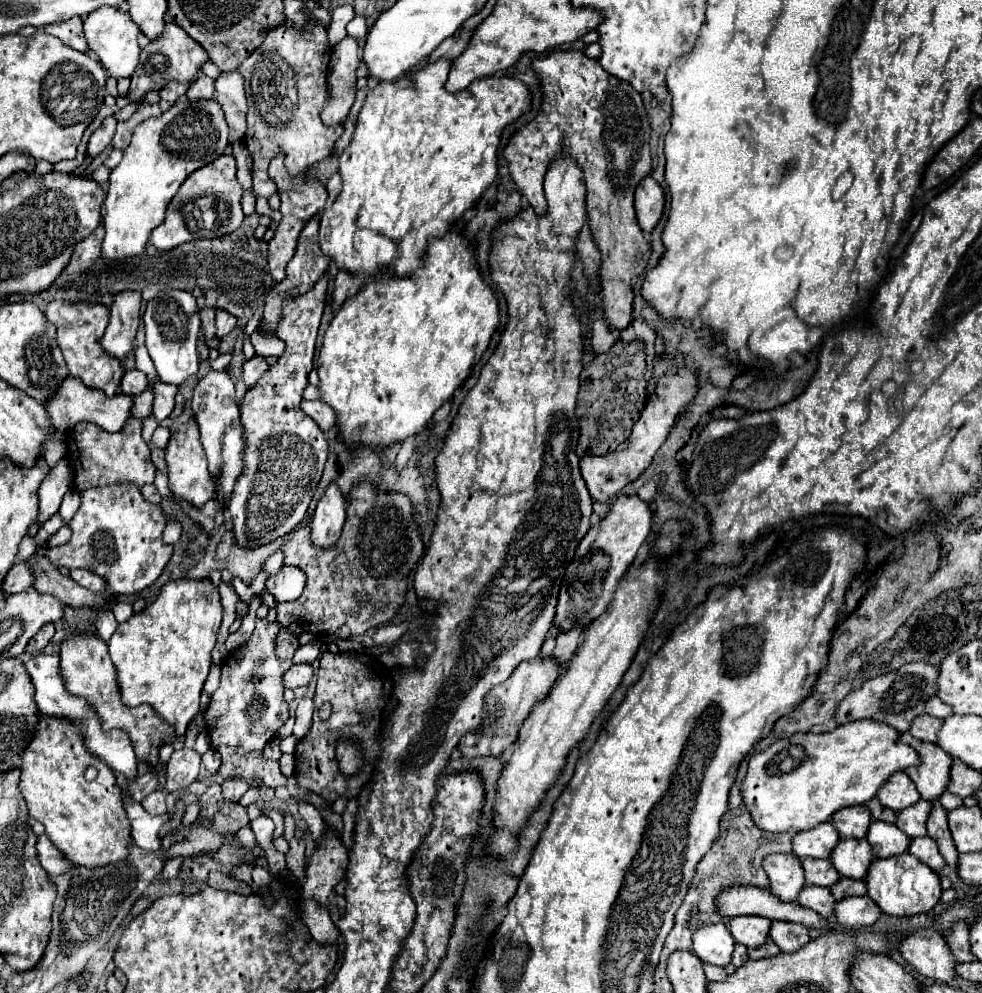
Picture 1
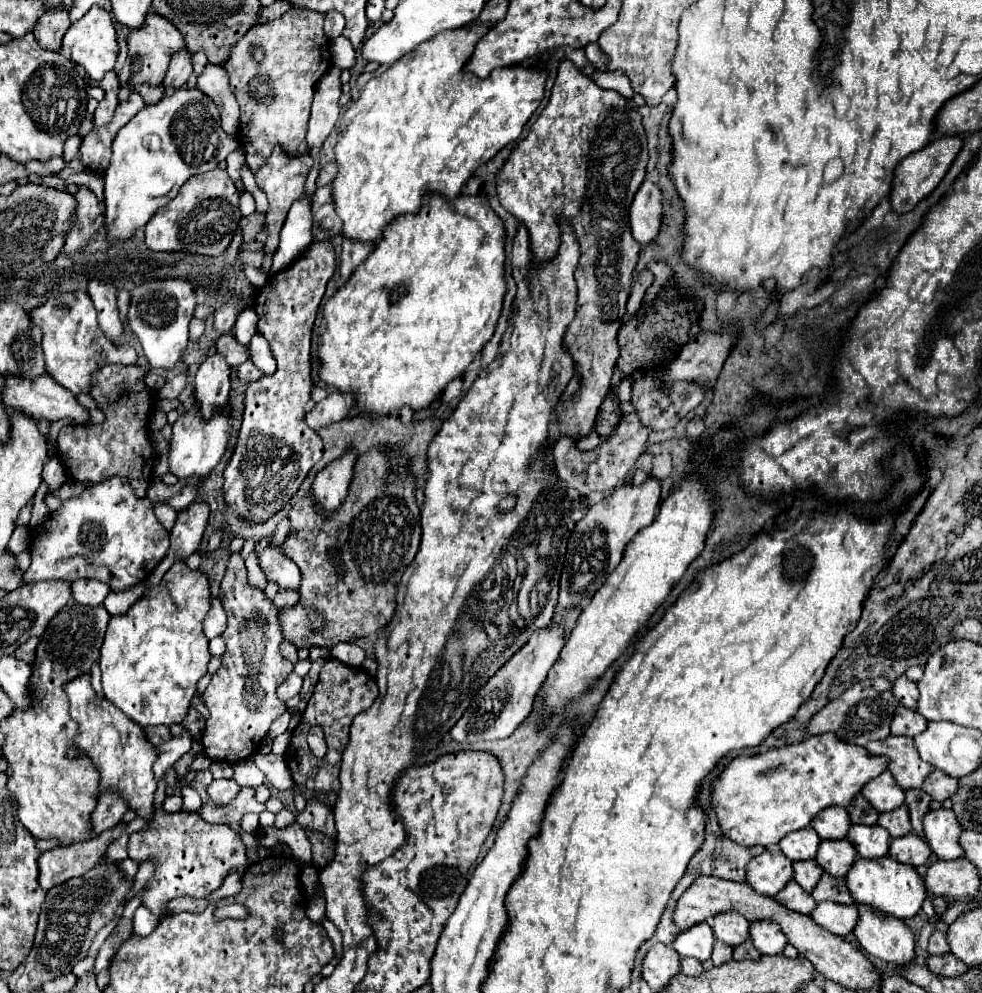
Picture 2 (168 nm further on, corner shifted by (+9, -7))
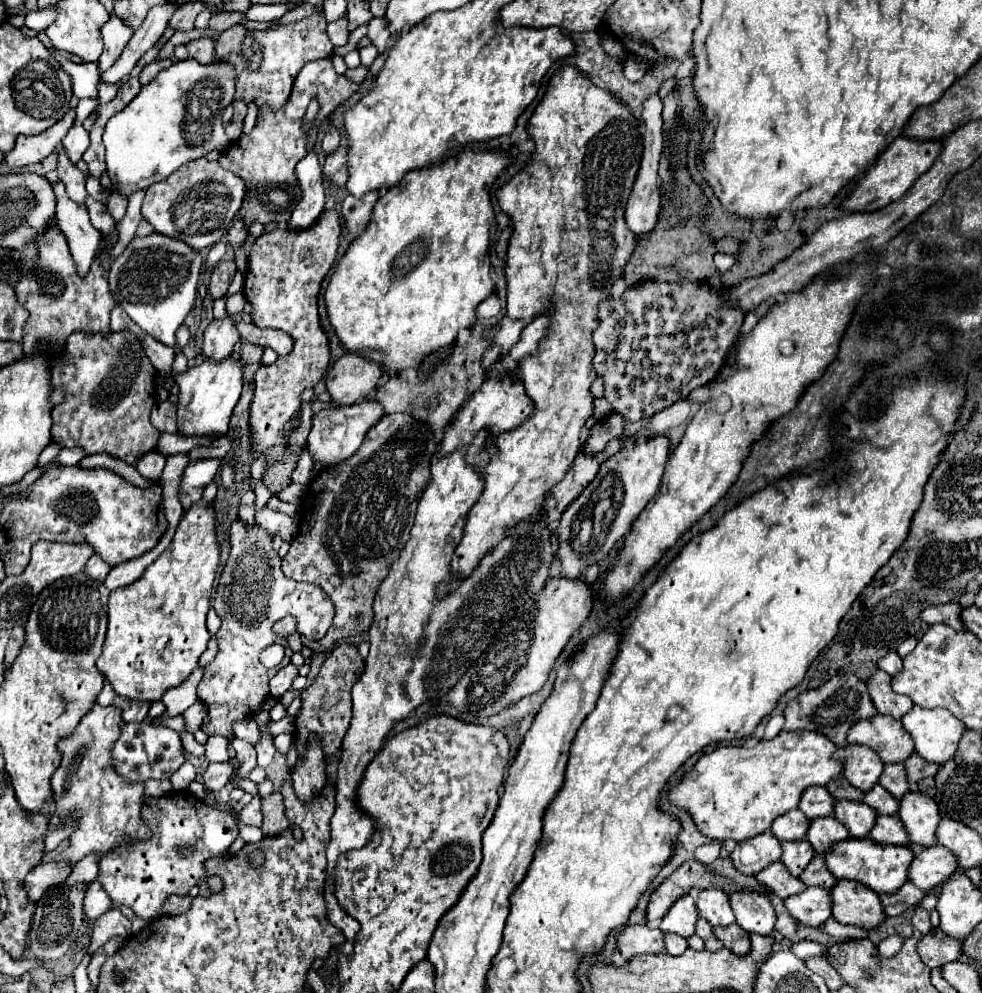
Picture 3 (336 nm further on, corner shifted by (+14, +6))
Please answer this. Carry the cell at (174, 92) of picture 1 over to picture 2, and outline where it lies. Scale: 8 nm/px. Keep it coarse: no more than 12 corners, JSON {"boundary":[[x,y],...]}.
{"boundary":[[176,51],[162,85],[172,91],[192,75],[192,53]]}

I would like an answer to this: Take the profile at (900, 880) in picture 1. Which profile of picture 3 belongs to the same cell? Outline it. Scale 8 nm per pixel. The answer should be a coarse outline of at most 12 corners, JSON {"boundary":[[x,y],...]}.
{"boundary":[[847,838],[825,860],[835,878],[895,894],[909,846]]}

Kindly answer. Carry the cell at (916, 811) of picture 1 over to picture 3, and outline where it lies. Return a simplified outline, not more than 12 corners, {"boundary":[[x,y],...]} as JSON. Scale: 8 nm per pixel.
{"boundary":[[883,786],[869,790],[863,802],[879,816],[895,816],[899,802]]}

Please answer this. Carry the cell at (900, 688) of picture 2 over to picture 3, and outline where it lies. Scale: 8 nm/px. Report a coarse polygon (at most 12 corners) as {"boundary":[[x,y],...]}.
{"boundary":[[897,652],[881,658],[879,668],[897,676],[903,664]]}

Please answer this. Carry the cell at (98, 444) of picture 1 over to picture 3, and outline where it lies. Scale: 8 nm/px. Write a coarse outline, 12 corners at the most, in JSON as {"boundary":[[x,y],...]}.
{"boundary":[[131,332],[71,334],[53,442],[135,466],[157,370]]}

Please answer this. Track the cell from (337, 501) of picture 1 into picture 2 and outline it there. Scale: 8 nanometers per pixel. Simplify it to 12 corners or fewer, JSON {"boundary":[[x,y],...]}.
{"boundary":[[346,451],[314,479],[318,507],[336,511],[348,491],[358,455]]}

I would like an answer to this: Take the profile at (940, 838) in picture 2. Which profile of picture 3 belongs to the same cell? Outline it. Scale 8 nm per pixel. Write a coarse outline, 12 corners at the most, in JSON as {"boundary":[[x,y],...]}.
{"boundary":[[905,794],[899,804],[911,842],[937,844],[941,814],[929,796]]}

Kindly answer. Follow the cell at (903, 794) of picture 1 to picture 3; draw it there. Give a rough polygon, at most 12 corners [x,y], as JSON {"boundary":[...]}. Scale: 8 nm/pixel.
{"boundary":[[845,746],[845,778],[861,792],[879,784],[885,764],[873,750]]}

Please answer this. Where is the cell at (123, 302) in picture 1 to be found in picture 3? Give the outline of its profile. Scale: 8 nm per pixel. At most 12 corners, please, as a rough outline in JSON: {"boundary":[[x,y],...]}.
{"boundary":[[55,186],[57,228],[63,232],[77,274],[85,278],[103,236],[87,208]]}

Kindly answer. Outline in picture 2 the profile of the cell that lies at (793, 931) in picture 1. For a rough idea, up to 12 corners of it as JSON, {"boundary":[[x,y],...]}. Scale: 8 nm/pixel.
{"boundary":[[752,921],[750,941],[762,955],[782,953],[788,943],[772,921]]}

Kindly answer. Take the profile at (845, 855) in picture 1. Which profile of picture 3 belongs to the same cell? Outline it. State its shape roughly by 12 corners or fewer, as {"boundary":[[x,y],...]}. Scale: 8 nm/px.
{"boundary":[[833,816],[811,820],[807,840],[817,854],[849,838]]}

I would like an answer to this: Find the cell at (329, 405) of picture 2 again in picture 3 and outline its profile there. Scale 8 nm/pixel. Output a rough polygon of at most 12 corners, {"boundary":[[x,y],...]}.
{"boundary":[[343,354],[327,372],[335,404],[373,394],[383,368]]}

